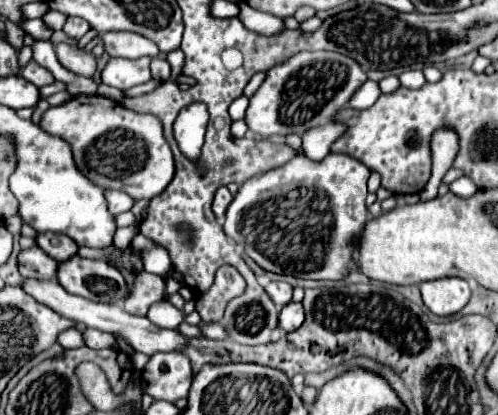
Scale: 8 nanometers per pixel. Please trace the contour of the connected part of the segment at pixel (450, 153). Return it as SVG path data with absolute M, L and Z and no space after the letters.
M443 127L437 129L431 137L431 159L433 159L433 169L431 169L431 179L427 183L427 187L419 193L421 199L431 199L437 195L437 189L441 185L443 175L453 167L453 161L459 153L459 137L455 133L455 129Z

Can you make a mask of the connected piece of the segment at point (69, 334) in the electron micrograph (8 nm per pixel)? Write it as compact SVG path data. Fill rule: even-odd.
M67 329L67 331L59 333L57 343L59 343L63 349L81 347L81 345L83 345L83 335L81 335L81 331L77 331L77 329Z

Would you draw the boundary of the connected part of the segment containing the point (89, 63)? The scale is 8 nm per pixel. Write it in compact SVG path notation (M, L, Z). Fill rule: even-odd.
M59 43L55 45L55 53L57 53L59 63L77 75L93 77L93 73L97 71L97 59L91 53L85 53L83 49Z

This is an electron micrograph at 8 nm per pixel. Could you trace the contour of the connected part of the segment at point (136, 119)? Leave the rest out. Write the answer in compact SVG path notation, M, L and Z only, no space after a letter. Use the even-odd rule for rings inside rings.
M77 95L63 105L49 107L39 125L71 143L79 171L95 185L125 191L135 201L149 201L163 193L175 175L175 161L163 135L161 119L149 113L135 113L109 97Z

